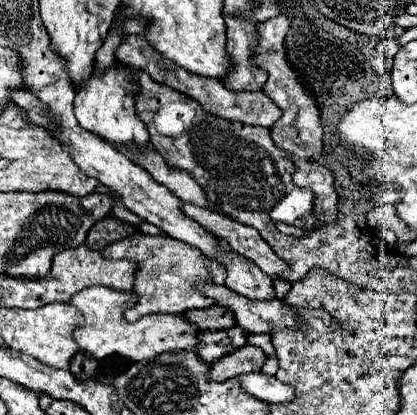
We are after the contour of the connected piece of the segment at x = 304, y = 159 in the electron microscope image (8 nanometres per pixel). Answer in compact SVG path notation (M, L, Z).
M276 16L266 20L264 24L258 24L258 46L254 46L254 56L258 68L268 72L268 82L264 86L264 94L270 96L270 100L282 108L282 118L272 126L270 134L272 140L276 142L278 148L286 150L288 154L292 154L292 160L296 164L296 172L294 172L294 184L302 186L302 188L310 188L316 194L314 200L314 216L320 222L334 222L336 220L336 204L338 204L338 196L334 190L334 178L332 172L324 166L320 166L318 162L314 162L314 158L322 152L322 126L320 126L320 110L316 106L316 102L304 92L298 76L294 74L294 70L286 64L286 50L284 50L284 36L290 28L290 16Z

